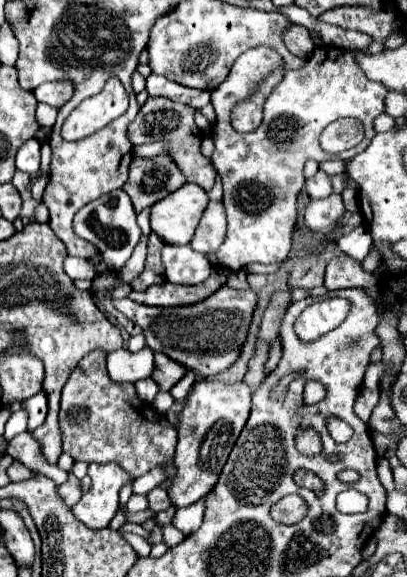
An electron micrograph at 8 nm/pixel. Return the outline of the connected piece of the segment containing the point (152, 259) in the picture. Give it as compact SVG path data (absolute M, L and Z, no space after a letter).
M151 231L149 235L149 253L147 253L147 261L145 261L145 269L143 273L131 283L131 287L135 291L145 291L151 285L159 285L165 281L165 267L161 261L161 249L165 247L165 243Z

